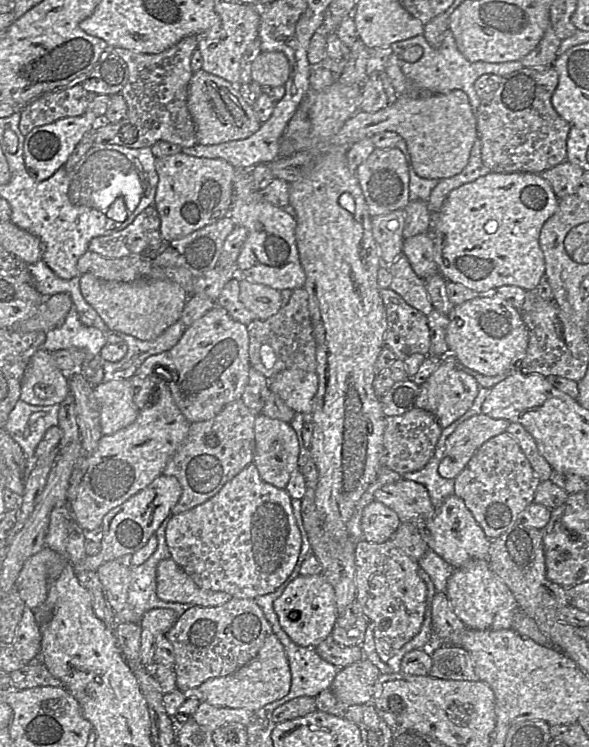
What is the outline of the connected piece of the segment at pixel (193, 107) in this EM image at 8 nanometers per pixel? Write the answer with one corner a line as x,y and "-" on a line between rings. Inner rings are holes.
203,70
195,72
189,82
187,107
196,128
200,145
215,145
250,137
262,125
252,105
242,97
239,86

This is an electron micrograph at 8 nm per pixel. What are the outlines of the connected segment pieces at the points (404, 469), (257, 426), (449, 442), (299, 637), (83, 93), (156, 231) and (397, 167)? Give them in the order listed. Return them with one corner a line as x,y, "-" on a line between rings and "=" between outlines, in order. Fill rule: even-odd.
413,408
407,413
386,417
386,422
384,434
385,466
401,476
424,468
433,457
442,434
442,427
435,416
426,410
=
259,414
254,424
255,453
253,464
256,466
262,480
285,489
291,475
298,469
300,444
297,433
290,423
272,419
=
484,414
474,415
460,423
446,440
445,456
438,465
439,475
455,479
477,450
489,439
505,433
509,423
=
321,574
299,576
292,580
273,603
282,630
301,647
315,648
330,638
338,618
333,586
=
75,84
62,90
44,94
33,102
30,102
21,110
21,117
18,125
19,131
25,136
36,127
50,124
61,118
80,116
86,112
88,105
97,95
98,94
85,90
82,84
=
152,205
140,212
125,228
93,238
88,250
109,258
131,254
145,256
151,248
159,248
162,242
165,241
160,234
160,217
=
398,148
375,149
355,170
355,174
372,218
398,209
405,209
411,202
408,162

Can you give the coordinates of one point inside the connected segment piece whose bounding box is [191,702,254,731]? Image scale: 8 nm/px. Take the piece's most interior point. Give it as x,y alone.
212,717

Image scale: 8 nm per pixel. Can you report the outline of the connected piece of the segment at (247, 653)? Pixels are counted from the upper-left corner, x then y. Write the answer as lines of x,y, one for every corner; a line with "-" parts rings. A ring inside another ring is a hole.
232,598
214,607
194,605
165,634
174,648
177,688
197,689
209,679
234,673
258,654
270,634
274,634
271,624
254,599

